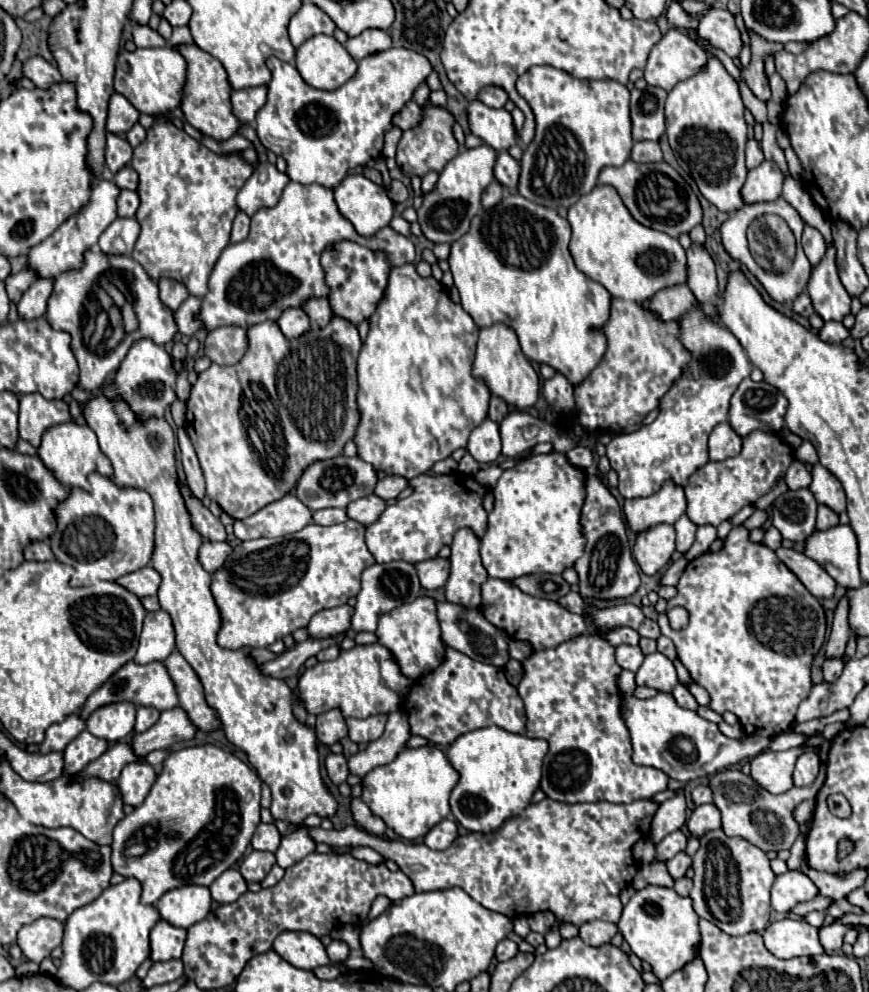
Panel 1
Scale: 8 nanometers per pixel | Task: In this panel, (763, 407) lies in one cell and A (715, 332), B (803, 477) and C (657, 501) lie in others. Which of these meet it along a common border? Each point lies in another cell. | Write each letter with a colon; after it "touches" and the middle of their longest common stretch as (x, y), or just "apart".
A: touches (732, 396)
B: apart
C: apart

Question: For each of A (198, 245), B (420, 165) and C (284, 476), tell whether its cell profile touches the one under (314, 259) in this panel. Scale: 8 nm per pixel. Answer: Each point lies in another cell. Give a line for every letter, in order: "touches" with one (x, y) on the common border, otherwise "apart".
A: touches (211, 270)
B: apart
C: touches (261, 322)

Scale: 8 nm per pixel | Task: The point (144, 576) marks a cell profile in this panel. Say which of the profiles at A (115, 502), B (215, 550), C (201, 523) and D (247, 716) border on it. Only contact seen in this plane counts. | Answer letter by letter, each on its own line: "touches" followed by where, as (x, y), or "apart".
A: touches (132, 572)
B: apart
C: apart
D: touches (159, 575)

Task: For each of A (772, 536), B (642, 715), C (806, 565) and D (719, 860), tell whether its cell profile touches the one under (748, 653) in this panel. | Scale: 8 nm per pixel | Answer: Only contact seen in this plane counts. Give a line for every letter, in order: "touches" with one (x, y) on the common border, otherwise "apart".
A: touches (768, 546)
B: touches (759, 735)
C: touches (796, 576)
D: apart

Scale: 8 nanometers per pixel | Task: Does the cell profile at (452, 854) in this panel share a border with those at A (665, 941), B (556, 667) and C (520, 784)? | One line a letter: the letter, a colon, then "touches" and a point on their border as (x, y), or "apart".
A: touches (620, 914)
B: touches (595, 801)
C: touches (502, 823)

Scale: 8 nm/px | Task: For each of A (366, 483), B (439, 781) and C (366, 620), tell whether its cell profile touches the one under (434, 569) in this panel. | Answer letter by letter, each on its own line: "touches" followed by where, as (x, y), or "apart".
A: apart
B: apart
C: touches (417, 575)

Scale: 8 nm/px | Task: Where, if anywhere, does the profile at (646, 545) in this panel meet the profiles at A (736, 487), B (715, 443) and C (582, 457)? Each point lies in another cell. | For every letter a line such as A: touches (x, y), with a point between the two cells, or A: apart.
A: apart
B: apart
C: apart

